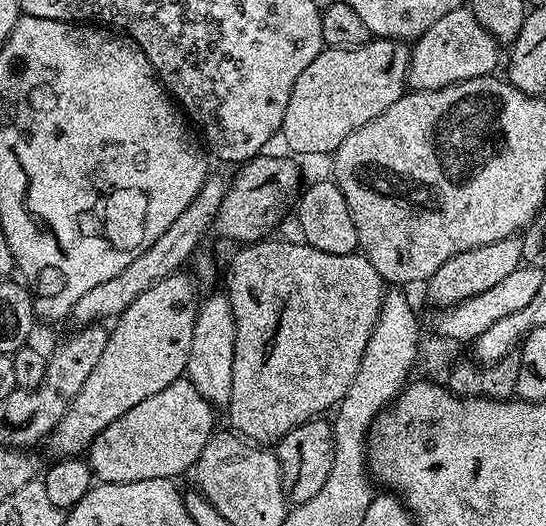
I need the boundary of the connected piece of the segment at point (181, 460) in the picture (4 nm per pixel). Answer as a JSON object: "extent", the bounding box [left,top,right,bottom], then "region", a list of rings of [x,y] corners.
{"extent":[86,378,216,484],"region":[[[187,378],[176,380],[166,390],[150,394],[143,402],[138,402],[134,410],[126,410],[122,418],[110,422],[102,434],[92,439],[92,446],[86,453],[93,477],[102,484],[121,484],[122,482],[142,482],[146,478],[180,478],[183,472],[191,473],[198,458],[212,437],[216,424],[213,404],[199,394]]]}

